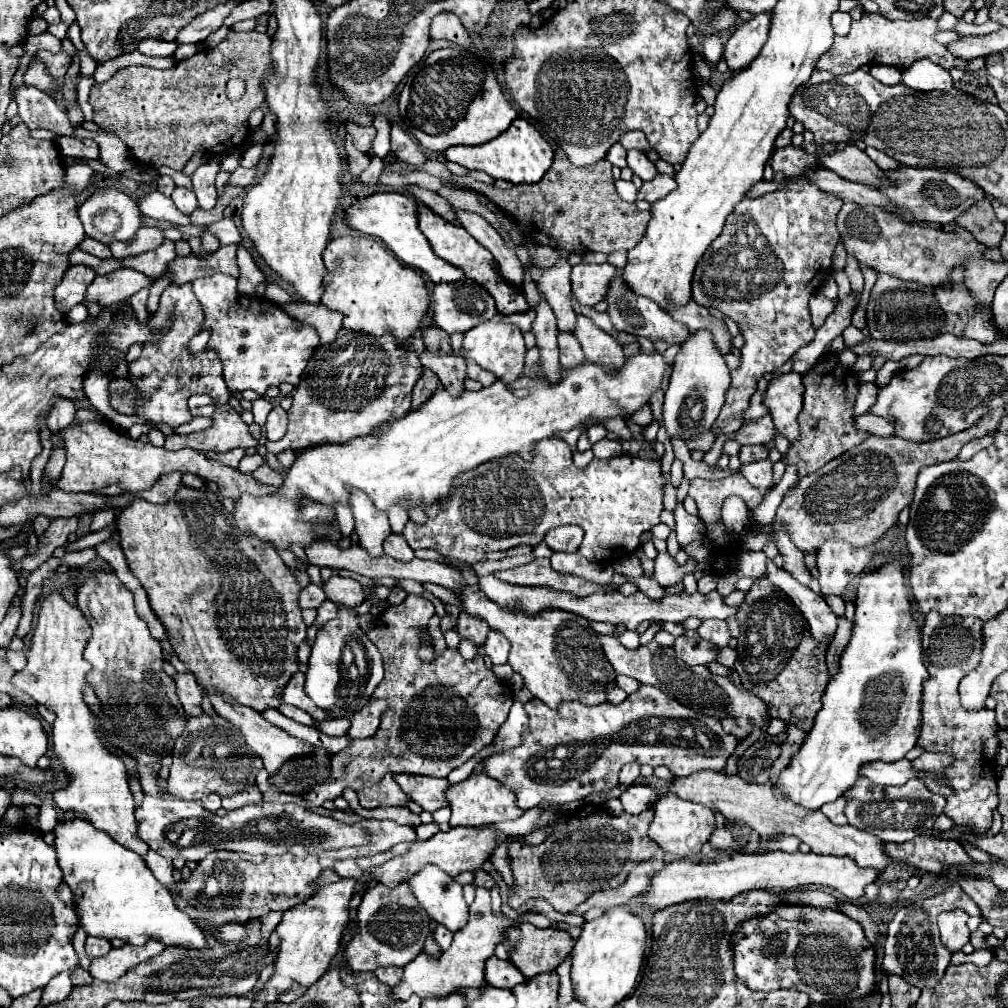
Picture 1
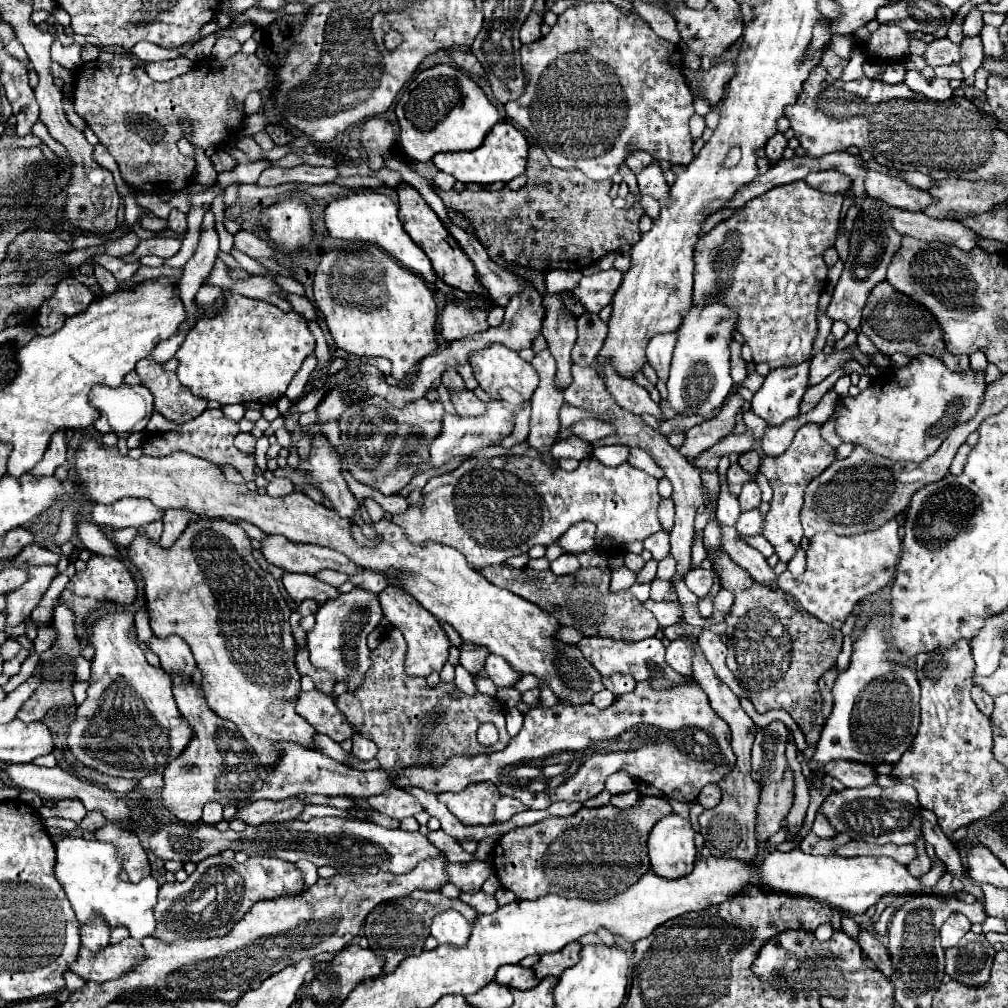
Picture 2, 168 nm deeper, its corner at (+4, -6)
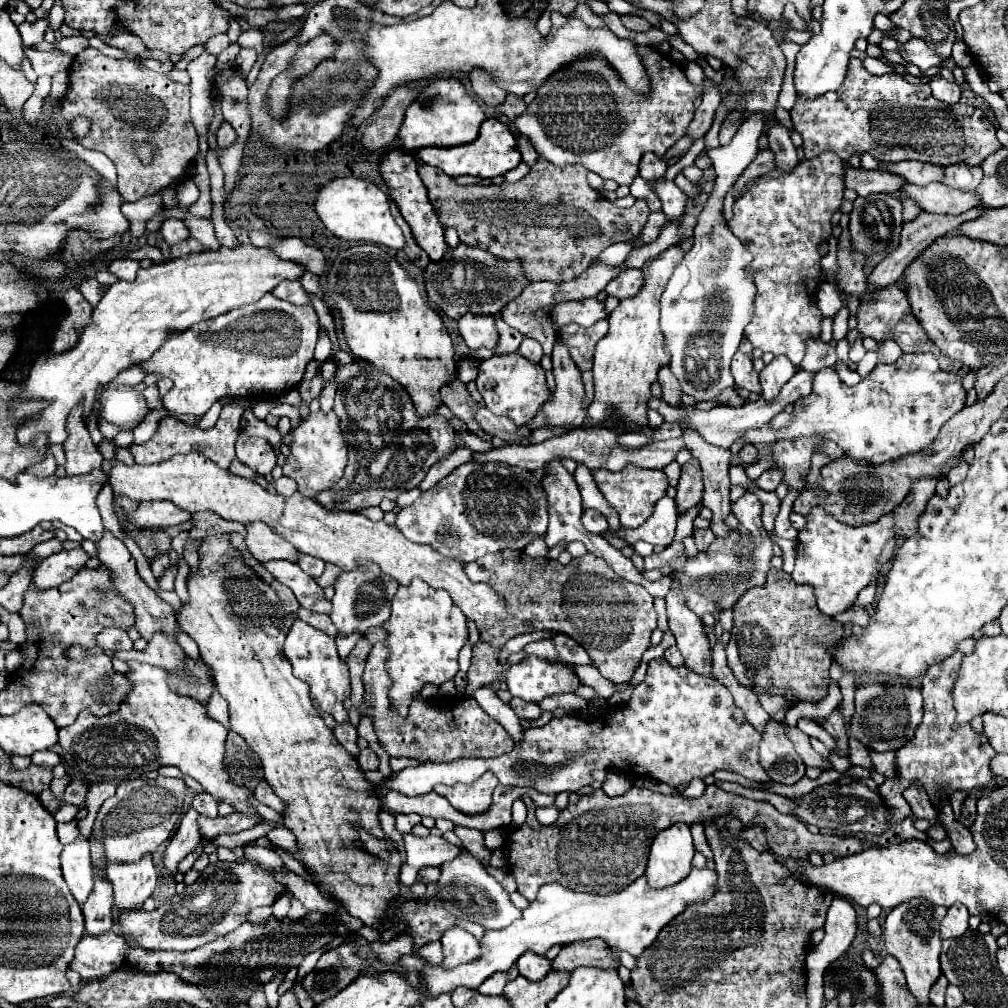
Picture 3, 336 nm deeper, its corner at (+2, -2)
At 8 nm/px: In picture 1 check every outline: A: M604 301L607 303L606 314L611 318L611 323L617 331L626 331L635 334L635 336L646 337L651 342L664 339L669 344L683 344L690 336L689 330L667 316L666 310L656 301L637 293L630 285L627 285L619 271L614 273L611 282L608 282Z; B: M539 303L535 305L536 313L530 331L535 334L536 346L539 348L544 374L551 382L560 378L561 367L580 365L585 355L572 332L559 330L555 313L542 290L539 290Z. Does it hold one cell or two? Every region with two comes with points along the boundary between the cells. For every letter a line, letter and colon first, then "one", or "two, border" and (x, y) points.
A: one
B: two, border (560, 330), (555, 335), (555, 341), (559, 349), (559, 363), (562, 366)

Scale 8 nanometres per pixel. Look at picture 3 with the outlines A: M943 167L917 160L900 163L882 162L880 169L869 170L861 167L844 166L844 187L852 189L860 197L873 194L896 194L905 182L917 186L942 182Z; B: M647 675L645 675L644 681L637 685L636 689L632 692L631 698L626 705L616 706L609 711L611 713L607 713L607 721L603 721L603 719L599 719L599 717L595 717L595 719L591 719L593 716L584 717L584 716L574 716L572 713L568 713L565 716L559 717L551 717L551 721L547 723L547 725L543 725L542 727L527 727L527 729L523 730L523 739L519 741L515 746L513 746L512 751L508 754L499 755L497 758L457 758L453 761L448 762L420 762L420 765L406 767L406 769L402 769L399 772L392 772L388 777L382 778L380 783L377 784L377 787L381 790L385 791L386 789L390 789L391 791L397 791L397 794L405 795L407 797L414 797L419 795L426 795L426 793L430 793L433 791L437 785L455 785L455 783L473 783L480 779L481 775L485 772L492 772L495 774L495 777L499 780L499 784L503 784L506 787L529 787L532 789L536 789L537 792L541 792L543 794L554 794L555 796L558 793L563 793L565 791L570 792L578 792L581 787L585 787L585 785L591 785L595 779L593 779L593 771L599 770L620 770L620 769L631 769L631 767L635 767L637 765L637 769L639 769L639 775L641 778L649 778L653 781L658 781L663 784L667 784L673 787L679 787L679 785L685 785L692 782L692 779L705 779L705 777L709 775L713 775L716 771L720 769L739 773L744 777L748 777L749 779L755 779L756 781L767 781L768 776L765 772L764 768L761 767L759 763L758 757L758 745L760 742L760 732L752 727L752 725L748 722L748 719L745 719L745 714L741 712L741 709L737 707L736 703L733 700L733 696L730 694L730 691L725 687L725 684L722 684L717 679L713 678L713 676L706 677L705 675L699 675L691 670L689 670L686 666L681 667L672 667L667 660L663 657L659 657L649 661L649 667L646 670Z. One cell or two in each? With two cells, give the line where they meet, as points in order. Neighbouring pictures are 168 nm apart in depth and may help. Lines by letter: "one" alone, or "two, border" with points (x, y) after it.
A: two, border (880, 167), (882, 170), (897, 174), (905, 181)
B: one

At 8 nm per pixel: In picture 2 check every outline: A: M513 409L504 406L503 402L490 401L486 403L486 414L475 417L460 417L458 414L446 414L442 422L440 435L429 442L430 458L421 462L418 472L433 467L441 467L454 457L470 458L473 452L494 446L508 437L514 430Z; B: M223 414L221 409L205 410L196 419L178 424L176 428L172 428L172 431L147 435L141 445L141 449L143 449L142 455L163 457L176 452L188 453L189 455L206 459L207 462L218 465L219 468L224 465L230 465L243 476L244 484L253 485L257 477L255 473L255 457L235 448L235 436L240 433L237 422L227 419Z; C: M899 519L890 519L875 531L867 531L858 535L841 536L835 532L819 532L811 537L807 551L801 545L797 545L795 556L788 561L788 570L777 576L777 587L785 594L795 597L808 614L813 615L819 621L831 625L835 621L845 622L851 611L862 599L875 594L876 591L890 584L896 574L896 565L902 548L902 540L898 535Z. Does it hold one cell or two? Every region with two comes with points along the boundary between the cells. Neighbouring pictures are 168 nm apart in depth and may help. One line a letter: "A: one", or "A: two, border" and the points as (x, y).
A: one
B: one
C: two, border (806, 551), (805, 567), (802, 573), (798, 577), (788, 569)

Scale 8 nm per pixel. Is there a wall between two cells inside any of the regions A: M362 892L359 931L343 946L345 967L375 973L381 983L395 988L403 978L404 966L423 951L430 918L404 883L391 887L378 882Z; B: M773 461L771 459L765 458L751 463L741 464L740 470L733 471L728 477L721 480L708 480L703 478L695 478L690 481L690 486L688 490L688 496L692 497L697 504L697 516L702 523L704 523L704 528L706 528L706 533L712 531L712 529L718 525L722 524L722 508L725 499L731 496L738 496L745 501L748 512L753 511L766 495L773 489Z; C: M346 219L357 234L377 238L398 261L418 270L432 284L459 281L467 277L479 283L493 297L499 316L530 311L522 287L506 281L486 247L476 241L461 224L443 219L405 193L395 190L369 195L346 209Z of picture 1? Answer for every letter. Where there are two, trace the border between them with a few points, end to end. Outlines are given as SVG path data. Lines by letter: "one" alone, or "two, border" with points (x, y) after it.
A: two, border (403, 967), (381, 965), (372, 972)
B: two, border (740, 470), (759, 489), (772, 486)
C: two, border (418, 204), (418, 228), (432, 249), (439, 256), (457, 266), (464, 276)

